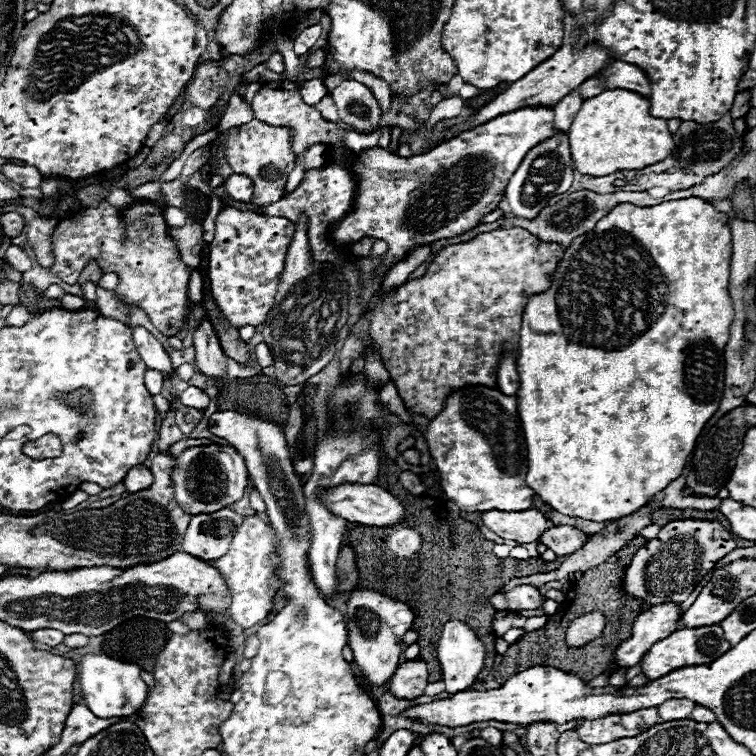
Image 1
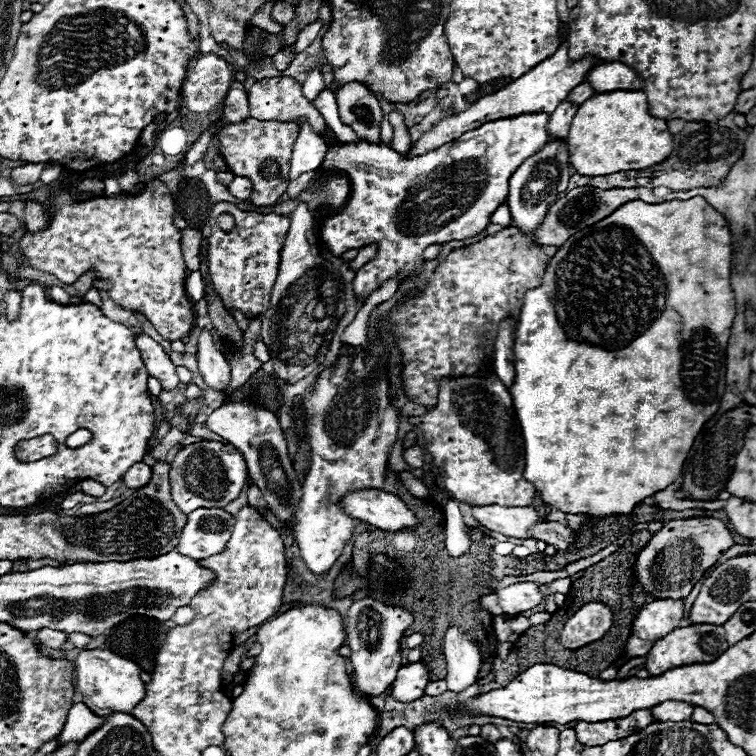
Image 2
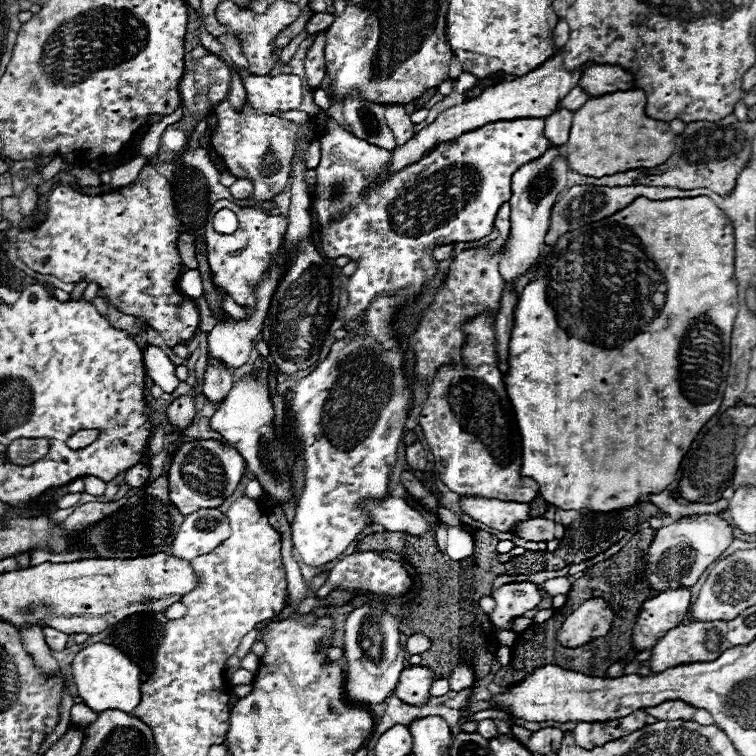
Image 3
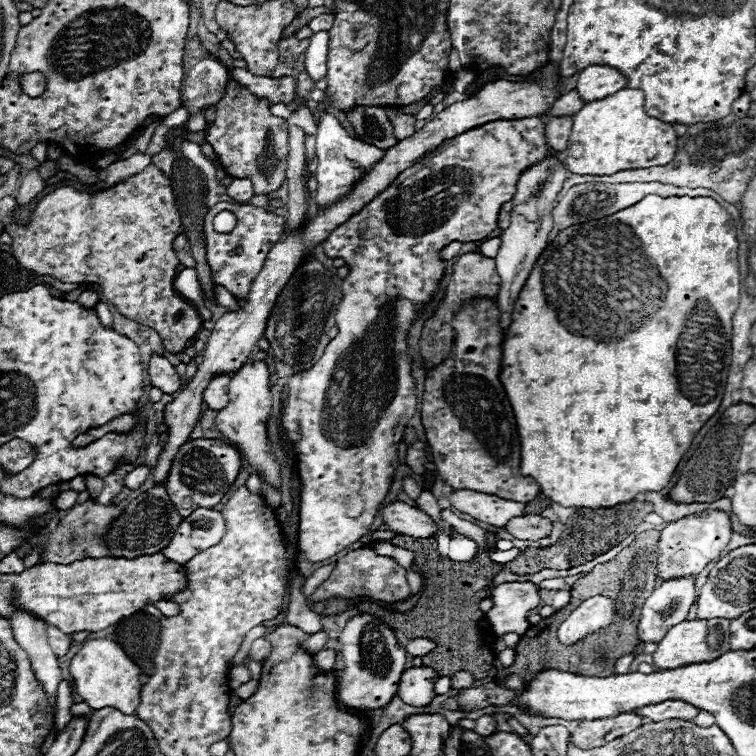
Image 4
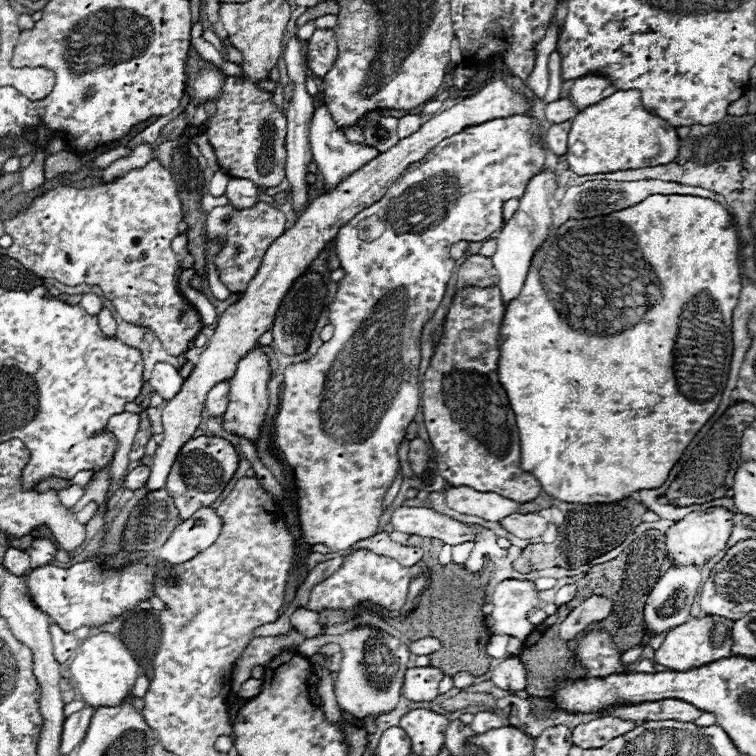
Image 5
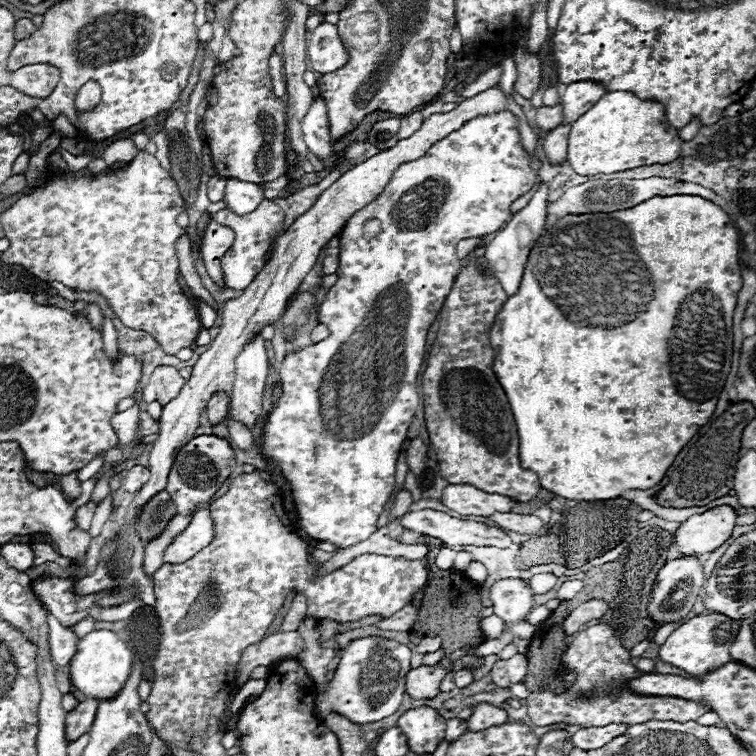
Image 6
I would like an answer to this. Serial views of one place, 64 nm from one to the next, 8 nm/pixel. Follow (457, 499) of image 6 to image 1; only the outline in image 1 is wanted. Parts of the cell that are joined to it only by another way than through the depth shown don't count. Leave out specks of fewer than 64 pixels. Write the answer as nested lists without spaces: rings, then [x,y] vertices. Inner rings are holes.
[[[534,508],[522,512],[490,510],[490,512],[482,512],[480,516],[484,526],[488,526],[500,538],[514,540],[518,544],[538,542],[540,534],[544,534],[544,530],[550,530],[554,526],[552,520],[548,520],[542,512]]]

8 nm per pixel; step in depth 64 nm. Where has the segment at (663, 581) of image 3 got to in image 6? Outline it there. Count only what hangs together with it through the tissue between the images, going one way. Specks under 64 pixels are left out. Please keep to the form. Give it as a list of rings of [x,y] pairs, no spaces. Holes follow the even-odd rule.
[[[716,506],[704,514],[690,516],[672,534],[678,556],[702,556],[720,548],[730,538],[736,526],[736,516],[736,510],[730,506]]]

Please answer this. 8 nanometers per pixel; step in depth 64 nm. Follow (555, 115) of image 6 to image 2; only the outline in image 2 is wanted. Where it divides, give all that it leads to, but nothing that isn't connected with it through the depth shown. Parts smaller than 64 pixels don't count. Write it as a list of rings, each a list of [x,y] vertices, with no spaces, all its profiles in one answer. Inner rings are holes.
[[[582,82],[578,84],[570,94],[568,94],[568,100],[576,102],[576,104],[584,104],[588,98],[592,98],[596,94],[596,90],[588,84],[588,82]]]

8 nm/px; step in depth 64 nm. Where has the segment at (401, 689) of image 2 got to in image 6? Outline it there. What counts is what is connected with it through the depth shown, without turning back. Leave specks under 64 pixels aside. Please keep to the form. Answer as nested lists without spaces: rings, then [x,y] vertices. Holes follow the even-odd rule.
[[[420,666],[406,674],[406,694],[412,700],[432,700],[440,692],[446,670],[442,666]]]

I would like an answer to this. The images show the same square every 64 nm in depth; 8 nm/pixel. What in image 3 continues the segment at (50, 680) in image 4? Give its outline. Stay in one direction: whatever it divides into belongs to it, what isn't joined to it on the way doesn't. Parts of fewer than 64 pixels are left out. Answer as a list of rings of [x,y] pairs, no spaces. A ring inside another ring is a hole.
[[[24,624],[18,628],[24,650],[34,658],[34,662],[46,672],[46,674],[54,674],[58,672],[58,662],[50,656],[50,648],[44,642],[44,634],[40,626],[32,626],[32,624]]]

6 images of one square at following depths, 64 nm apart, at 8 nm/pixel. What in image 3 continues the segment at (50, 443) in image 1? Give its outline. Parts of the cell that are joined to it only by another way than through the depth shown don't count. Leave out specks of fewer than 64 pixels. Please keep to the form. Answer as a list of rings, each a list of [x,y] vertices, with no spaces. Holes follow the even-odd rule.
[[[20,438],[8,446],[6,456],[10,462],[14,462],[18,466],[26,466],[32,460],[40,460],[44,456],[44,452],[48,452],[48,450],[50,450],[50,442],[46,438],[36,438],[36,440]]]

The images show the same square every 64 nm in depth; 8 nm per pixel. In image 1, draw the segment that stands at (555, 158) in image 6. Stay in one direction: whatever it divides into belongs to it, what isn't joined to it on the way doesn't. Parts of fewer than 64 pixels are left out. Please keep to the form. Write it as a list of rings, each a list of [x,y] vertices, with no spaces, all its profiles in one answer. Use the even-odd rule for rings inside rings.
[[[578,88],[572,90],[570,94],[566,94],[556,106],[554,106],[554,128],[560,132],[566,132],[574,120],[574,116],[578,114],[580,106],[582,106],[582,98]]]

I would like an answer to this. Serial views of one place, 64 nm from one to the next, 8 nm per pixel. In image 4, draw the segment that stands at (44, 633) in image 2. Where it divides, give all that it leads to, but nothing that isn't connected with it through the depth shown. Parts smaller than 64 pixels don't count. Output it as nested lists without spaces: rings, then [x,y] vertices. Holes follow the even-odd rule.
[[[48,626],[48,642],[50,642],[50,648],[54,650],[56,656],[64,656],[70,648],[70,636],[60,632],[56,626]]]

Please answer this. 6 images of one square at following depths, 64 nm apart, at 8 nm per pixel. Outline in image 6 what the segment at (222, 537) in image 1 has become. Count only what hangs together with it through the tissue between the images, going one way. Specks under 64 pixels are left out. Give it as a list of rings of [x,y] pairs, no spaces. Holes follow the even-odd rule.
[[[200,508],[194,516],[192,522],[176,534],[172,544],[164,552],[164,562],[168,564],[182,564],[190,560],[196,552],[200,552],[208,542],[214,538],[214,522],[210,518],[208,508]]]

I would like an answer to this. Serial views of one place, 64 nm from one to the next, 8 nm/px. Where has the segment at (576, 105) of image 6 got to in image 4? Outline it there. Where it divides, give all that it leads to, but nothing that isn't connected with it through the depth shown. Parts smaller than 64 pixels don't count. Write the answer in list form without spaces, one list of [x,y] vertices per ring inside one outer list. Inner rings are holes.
[[[588,66],[578,74],[576,90],[584,102],[606,98],[628,86],[628,78],[624,78],[618,70],[610,66]]]

